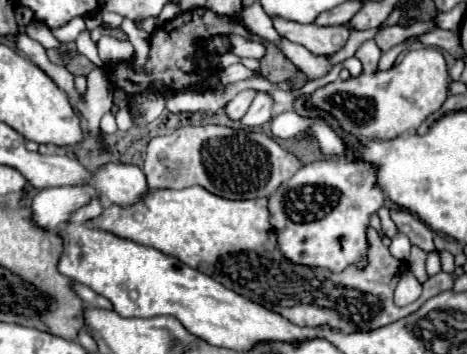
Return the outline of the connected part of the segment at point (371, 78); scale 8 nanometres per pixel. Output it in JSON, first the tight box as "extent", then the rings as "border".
{"extent":[303,40,447,140],"border":[[[373,40],[362,44],[355,56],[363,62],[363,72],[359,76],[329,82],[307,96],[303,104],[307,110],[327,110],[349,136],[361,140],[393,140],[405,136],[417,130],[447,98],[445,58],[433,48],[409,50],[408,56],[389,70],[379,70],[381,50]]]}

